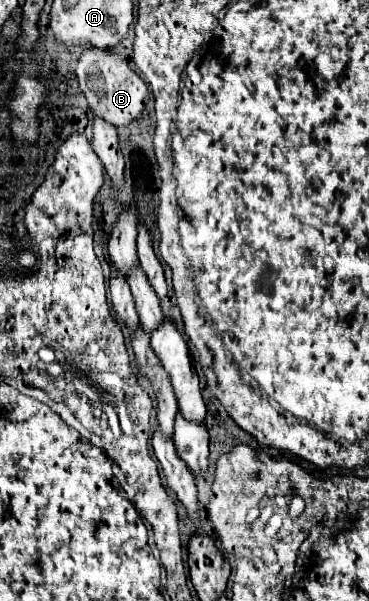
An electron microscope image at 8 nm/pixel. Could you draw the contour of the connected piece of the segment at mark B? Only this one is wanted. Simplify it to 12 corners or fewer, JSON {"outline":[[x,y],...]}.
{"outline":[[86,47],[76,79],[94,115],[124,127],[148,87],[114,49]]}

